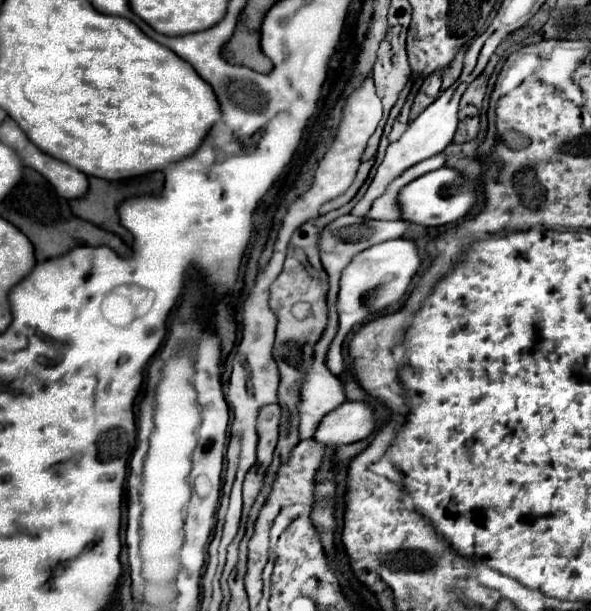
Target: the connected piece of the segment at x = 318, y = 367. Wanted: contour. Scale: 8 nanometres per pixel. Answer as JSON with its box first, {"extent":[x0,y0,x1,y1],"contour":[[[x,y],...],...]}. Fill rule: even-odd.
{"extent":[299,265,345,439],"contour":[[[327,265],[325,269],[329,273],[329,293],[327,293],[327,303],[333,303],[331,309],[329,309],[329,323],[327,323],[327,329],[323,333],[323,337],[319,339],[319,343],[315,345],[315,357],[313,357],[313,365],[311,369],[307,371],[307,377],[305,377],[305,383],[303,383],[303,389],[301,389],[301,403],[299,403],[299,415],[301,415],[301,423],[299,423],[299,435],[301,439],[307,439],[307,437],[313,437],[315,433],[315,425],[319,425],[319,421],[323,421],[323,417],[327,413],[331,413],[331,409],[337,409],[339,405],[345,403],[345,391],[343,391],[343,385],[339,381],[337,375],[333,375],[327,365],[325,365],[325,355],[327,355],[327,349],[337,333],[337,321],[339,321],[339,315],[337,315],[337,293],[339,293],[339,279],[341,277],[335,277],[335,265]]]}

